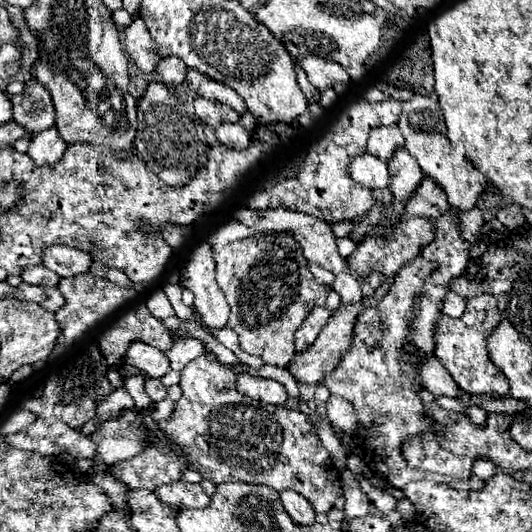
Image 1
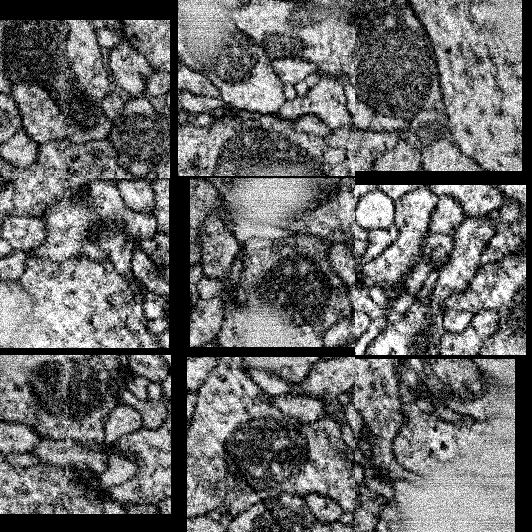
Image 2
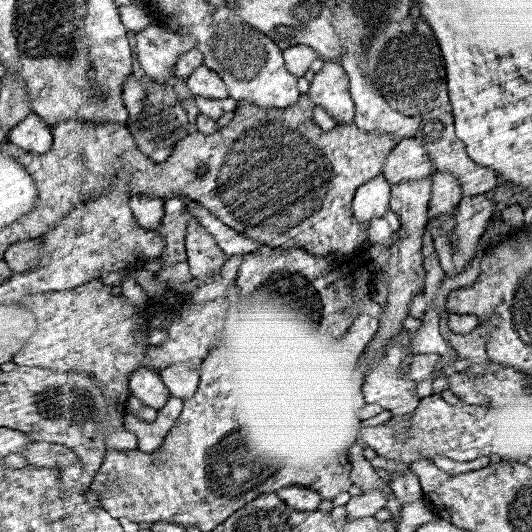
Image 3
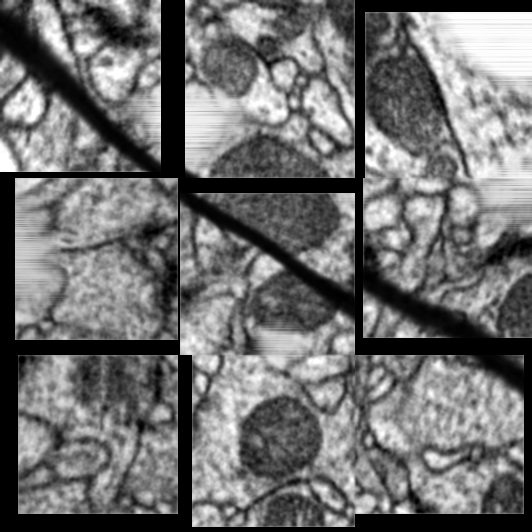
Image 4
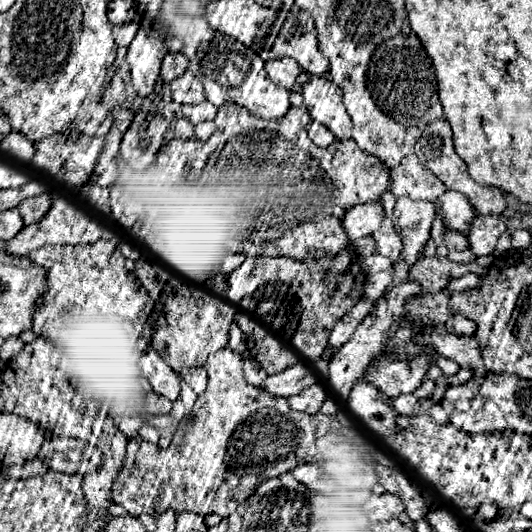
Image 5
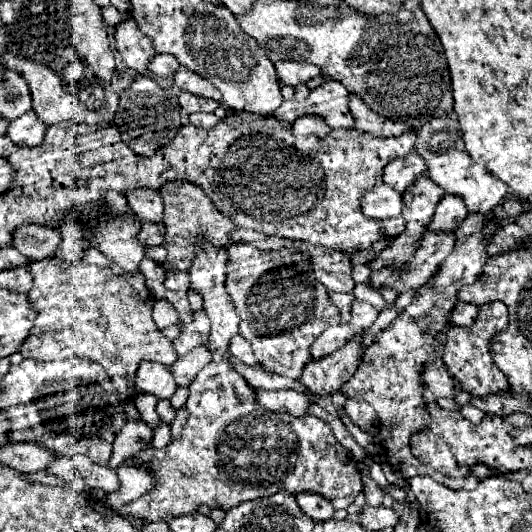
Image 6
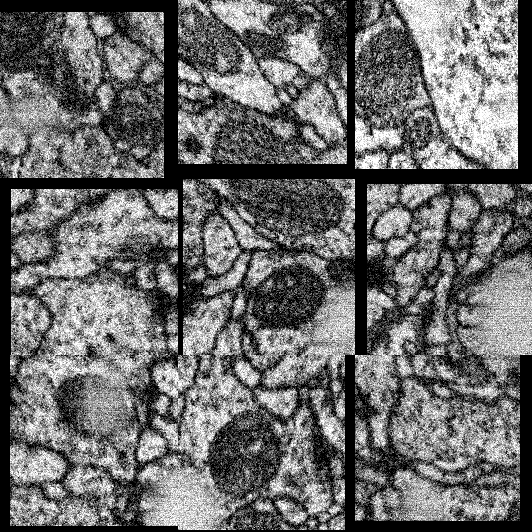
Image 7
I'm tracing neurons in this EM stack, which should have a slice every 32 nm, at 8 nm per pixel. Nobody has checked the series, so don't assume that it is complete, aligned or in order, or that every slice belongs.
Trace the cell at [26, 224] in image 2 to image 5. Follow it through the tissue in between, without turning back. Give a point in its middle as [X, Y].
[35, 209]

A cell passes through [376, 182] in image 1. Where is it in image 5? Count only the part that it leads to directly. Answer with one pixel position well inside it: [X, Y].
[365, 219]

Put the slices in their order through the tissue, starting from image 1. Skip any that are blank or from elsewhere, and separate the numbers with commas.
1, 6, 2, 7, 3, 4, 5

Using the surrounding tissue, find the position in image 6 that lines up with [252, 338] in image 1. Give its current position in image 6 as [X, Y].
[264, 347]

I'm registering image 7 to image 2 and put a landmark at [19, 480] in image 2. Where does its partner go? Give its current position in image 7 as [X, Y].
[56, 510]

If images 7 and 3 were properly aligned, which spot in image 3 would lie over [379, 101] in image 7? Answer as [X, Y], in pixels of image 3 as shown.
[399, 90]

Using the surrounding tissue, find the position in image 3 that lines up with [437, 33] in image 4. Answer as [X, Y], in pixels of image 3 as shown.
[447, 11]

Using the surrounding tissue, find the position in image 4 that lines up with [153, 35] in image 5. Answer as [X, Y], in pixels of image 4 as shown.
[127, 44]

